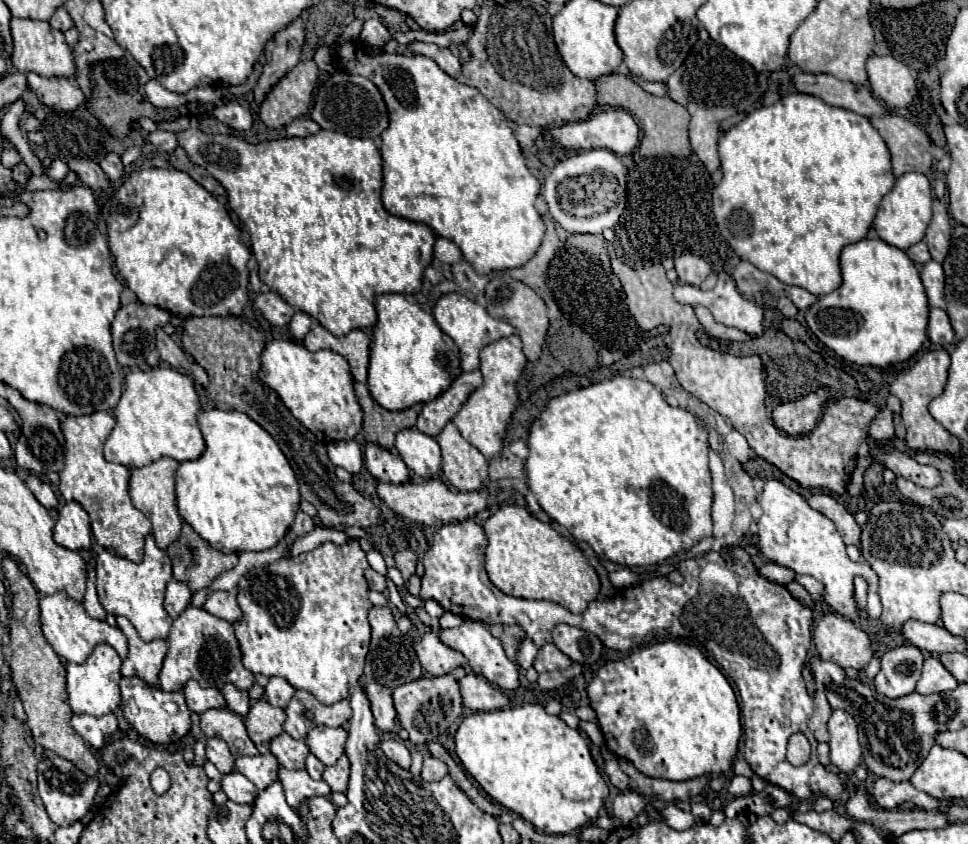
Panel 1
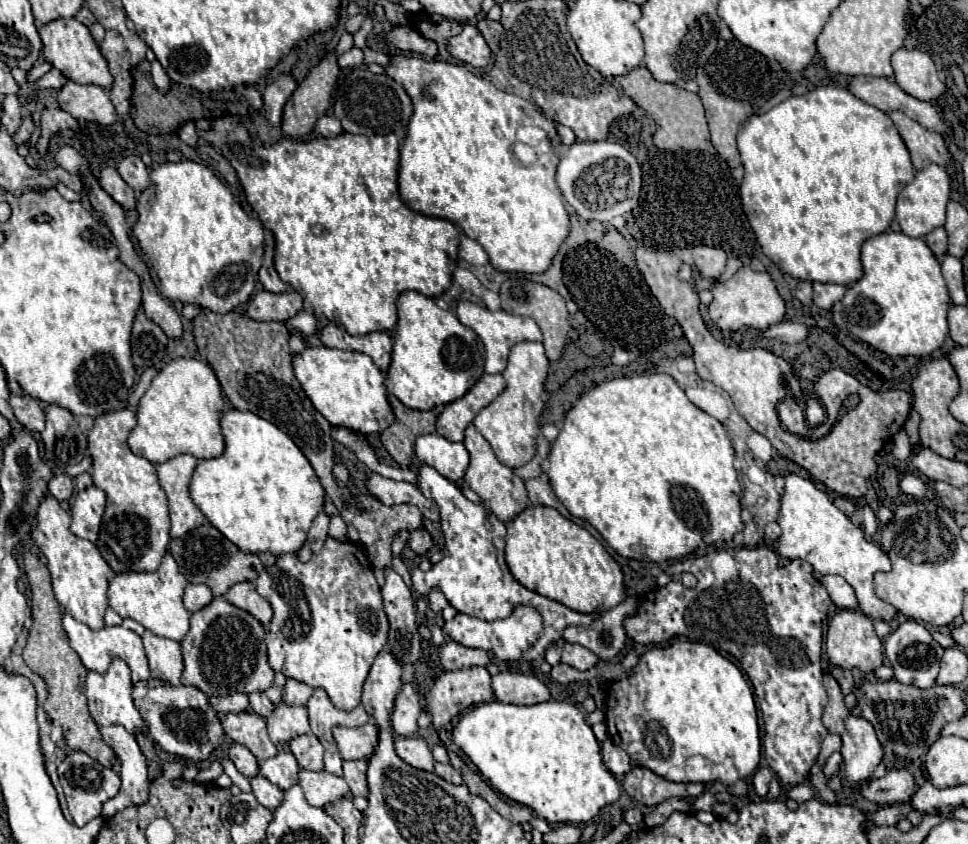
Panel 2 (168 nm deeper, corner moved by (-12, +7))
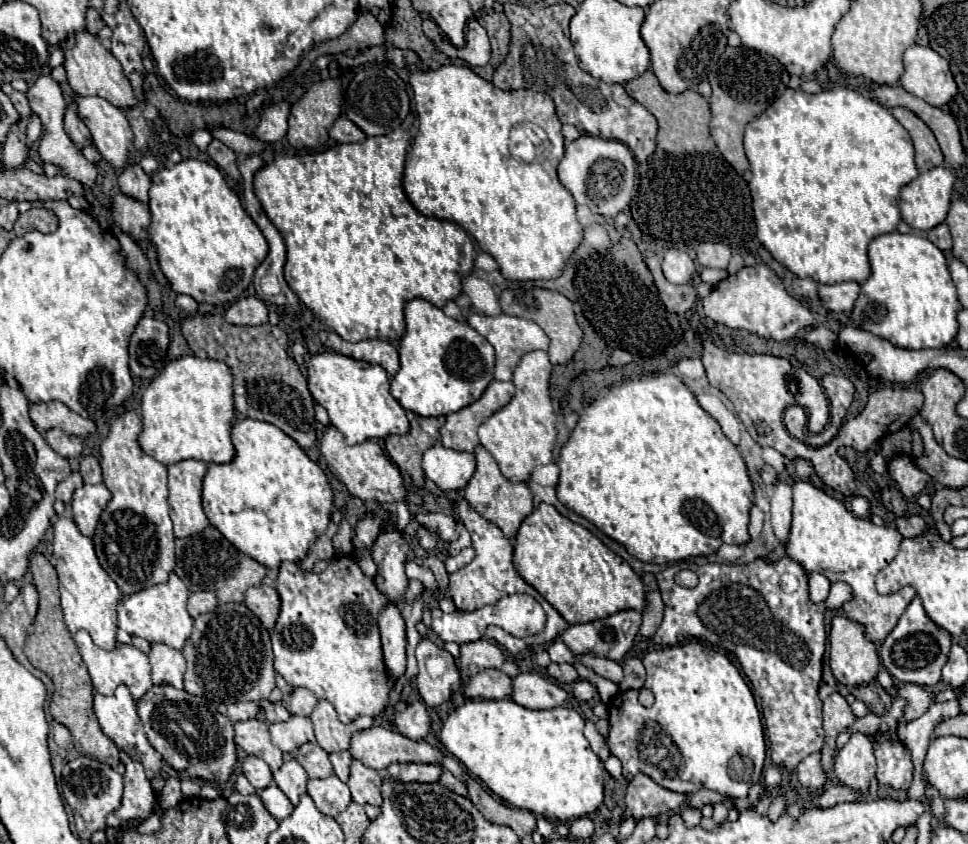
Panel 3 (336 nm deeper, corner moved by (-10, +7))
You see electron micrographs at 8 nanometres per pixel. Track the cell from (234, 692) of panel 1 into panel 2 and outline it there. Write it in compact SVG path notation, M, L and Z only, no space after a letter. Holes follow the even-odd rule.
M254 692L254 694L250 694L250 708L252 708L256 714L268 718L268 716L272 714L272 710L274 710L274 704L266 698L264 692Z

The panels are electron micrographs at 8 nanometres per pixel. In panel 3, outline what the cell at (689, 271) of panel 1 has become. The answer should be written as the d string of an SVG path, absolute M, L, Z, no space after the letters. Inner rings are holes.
M702 242L696 248L696 254L698 254L700 266L722 268L722 270L728 268L728 262L730 262L730 256L732 256L730 248L726 244L720 244L720 242Z

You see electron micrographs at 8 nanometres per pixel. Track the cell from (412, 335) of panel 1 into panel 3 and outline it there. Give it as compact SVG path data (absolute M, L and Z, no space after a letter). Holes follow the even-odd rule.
M414 298L404 308L406 332L400 338L400 370L390 380L390 392L404 410L420 416L456 412L480 398L492 382L494 348L466 322L448 318L434 304Z

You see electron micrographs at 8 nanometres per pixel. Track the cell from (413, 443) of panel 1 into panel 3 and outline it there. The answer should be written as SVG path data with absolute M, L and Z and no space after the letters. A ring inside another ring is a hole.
M438 442L424 452L422 470L440 490L462 490L476 470L476 458L472 452L458 452Z

